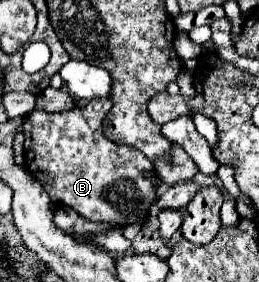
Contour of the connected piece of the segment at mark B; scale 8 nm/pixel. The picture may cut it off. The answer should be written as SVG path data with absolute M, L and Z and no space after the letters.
M93 99L85 107L75 107L65 113L47 113L47 111L31 111L23 123L25 133L25 167L39 177L45 173L43 187L49 193L51 201L77 211L83 219L95 223L113 223L119 229L129 225L145 225L149 219L149 211L157 201L157 187L147 179L153 173L153 163L145 159L141 151L129 145L119 145L109 141L103 135L103 119L111 111L111 99Z

